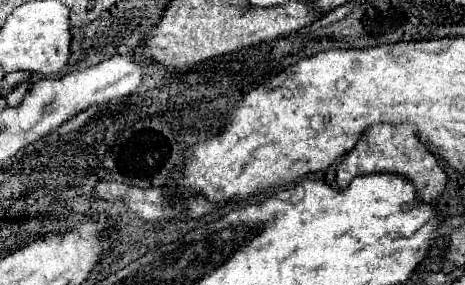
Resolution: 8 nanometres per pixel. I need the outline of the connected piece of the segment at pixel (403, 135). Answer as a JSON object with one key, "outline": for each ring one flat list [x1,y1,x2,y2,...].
{"outline":[[374,124,372,128,368,128,362,138,358,140,358,144,338,162,338,170,336,170,336,184,340,190,344,190,352,178,362,176,362,174,374,174,374,172,388,172,388,174,398,174,404,176,406,180,410,180,416,190,422,190,422,202,432,204,434,200,438,200,446,188,448,176,446,172,440,168,438,158,428,150,428,146,416,136,416,126,414,124]]}

